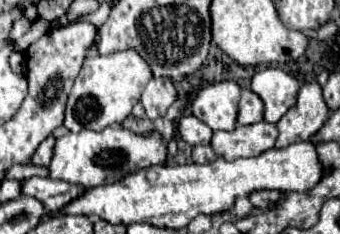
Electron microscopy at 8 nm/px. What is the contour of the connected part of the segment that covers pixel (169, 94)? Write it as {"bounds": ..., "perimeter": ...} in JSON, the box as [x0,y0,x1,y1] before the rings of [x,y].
{"bounds":[141,78,177,120],"perimeter":[[[153,78],[141,96],[141,104],[145,106],[145,112],[151,120],[163,118],[167,108],[175,100],[177,100],[177,90],[175,90],[173,82],[165,80],[165,78]]]}

